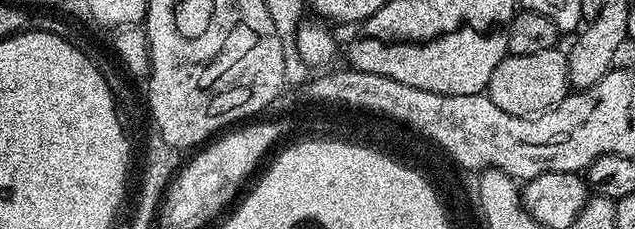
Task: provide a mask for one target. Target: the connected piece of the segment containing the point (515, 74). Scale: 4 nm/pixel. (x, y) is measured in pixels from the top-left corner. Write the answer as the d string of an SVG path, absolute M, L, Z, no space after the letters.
M562 49L533 52L533 56L517 56L508 54L493 68L493 76L489 76L486 95L501 108L501 112L509 112L509 116L533 118L553 109L555 105L569 93L567 80L567 54Z

